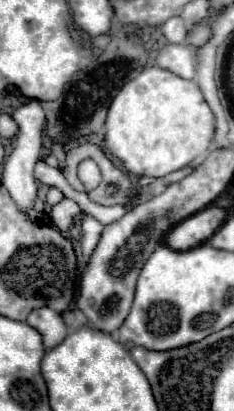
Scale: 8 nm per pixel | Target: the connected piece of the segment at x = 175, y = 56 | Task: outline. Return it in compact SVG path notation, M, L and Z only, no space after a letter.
M165 45L157 55L157 65L183 79L195 77L195 53L187 45Z

